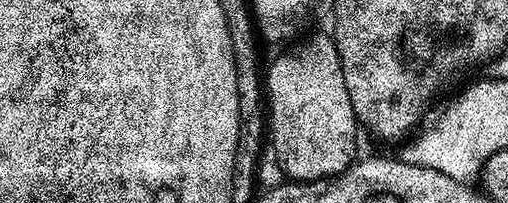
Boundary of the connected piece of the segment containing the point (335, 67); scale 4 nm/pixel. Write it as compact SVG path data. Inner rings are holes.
M328 34L302 38L298 47L285 51L269 67L263 87L267 92L267 131L273 134L273 151L293 181L331 179L342 175L355 162L357 131L359 124L351 109L351 97L347 97L347 85L343 85L343 69L339 61L337 44Z

